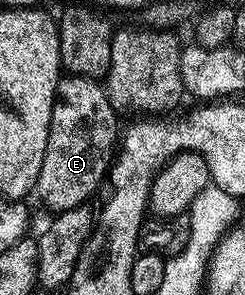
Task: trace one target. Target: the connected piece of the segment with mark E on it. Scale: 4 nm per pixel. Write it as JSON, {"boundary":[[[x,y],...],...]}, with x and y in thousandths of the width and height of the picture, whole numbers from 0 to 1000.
{"boundary":[[[245,258],[241,292],[224,312],[224,359],[200,417],[200,485],[184,498],[184,553],[167,553],[167,593],[151,631],[151,658],[208,715],[253,715],[314,705],[367,685],[388,644],[408,637],[404,586],[420,583],[420,556],[457,556],[461,515],[494,420],[469,393],[478,373],[437,329],[424,292],[388,298],[384,261]]]}

